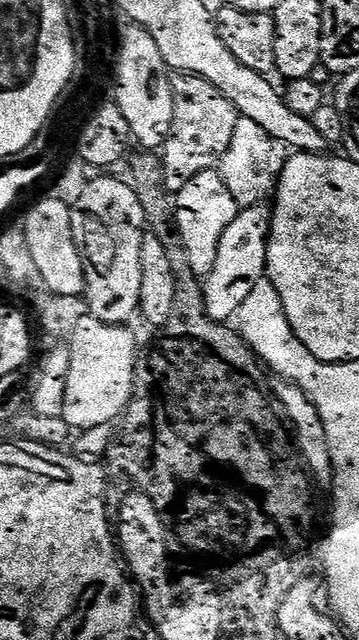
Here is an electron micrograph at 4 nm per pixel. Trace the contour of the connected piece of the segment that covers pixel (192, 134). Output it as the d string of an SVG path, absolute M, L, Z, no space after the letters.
M212 94L206 100L188 102L185 106L182 102L175 105L173 124L162 146L165 186L169 193L180 192L190 178L219 165L233 142L234 126L239 119L240 115L233 104L218 94Z

